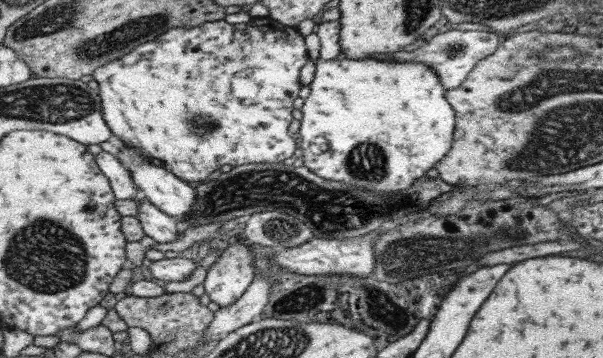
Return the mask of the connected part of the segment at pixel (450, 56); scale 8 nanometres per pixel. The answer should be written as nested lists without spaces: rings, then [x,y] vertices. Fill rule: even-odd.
[[[449,29],[435,34],[427,43],[423,42],[421,48],[417,48],[413,52],[411,49],[410,52],[397,50],[393,54],[384,54],[384,58],[387,61],[421,62],[421,64],[425,64],[427,68],[431,68],[435,72],[442,88],[447,91],[458,88],[469,71],[475,66],[475,63],[489,56],[496,49],[499,41],[500,38],[495,32]]]

